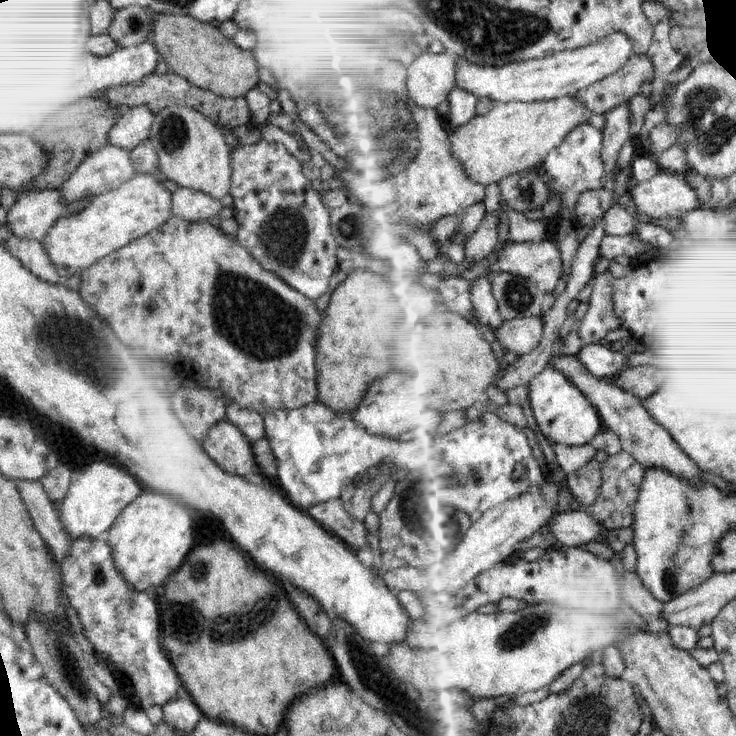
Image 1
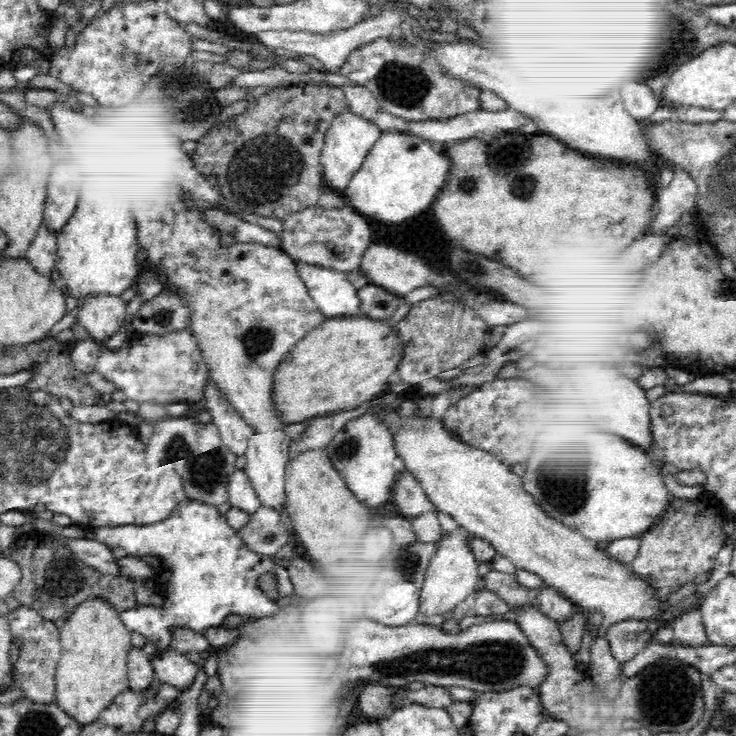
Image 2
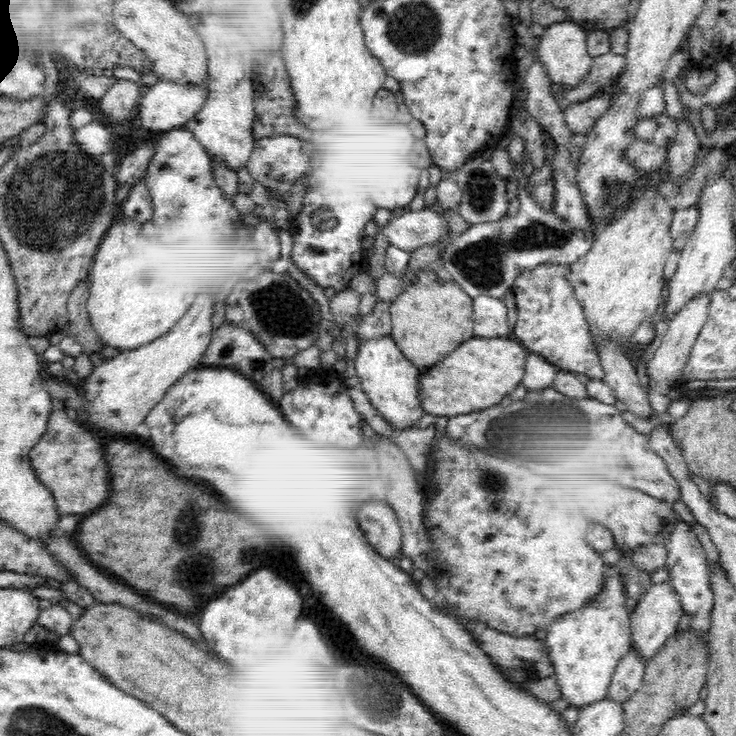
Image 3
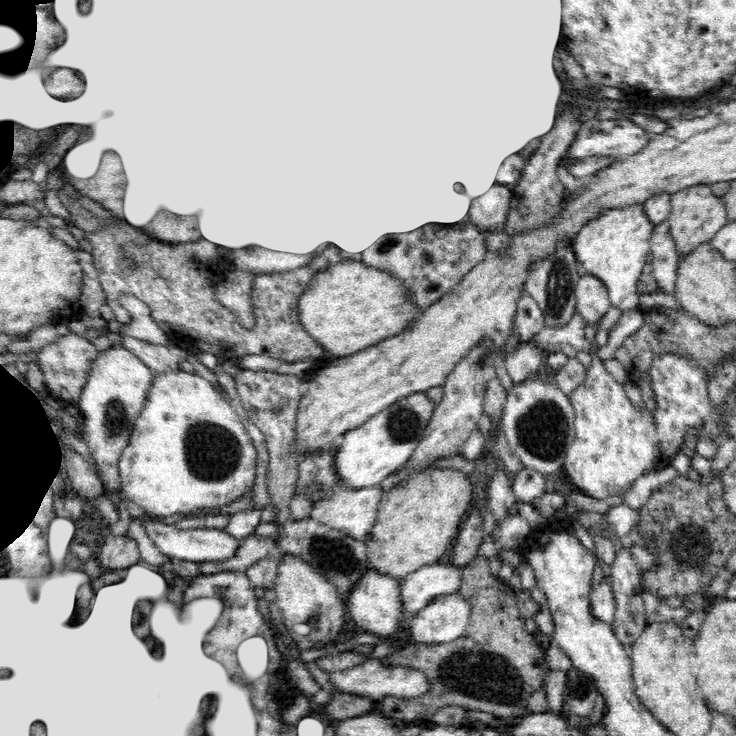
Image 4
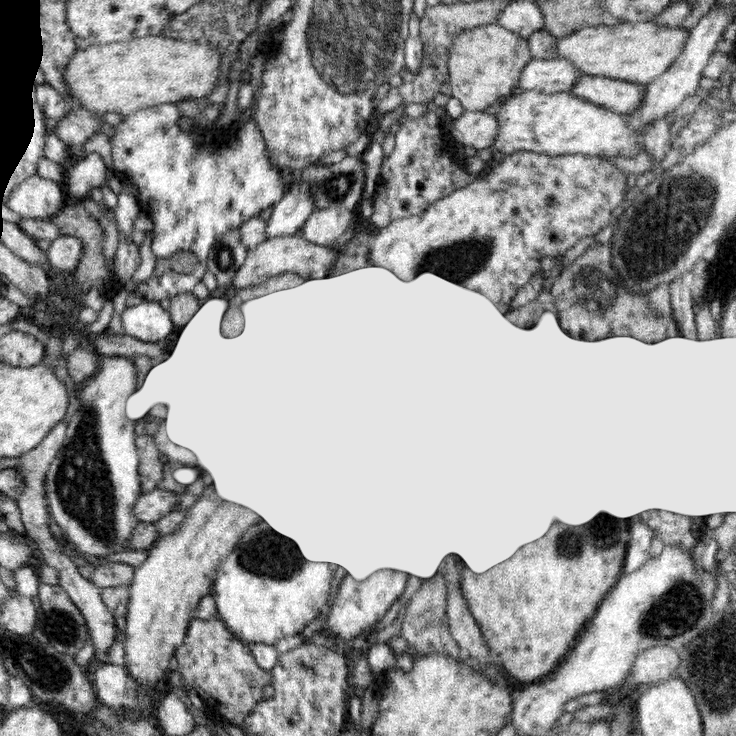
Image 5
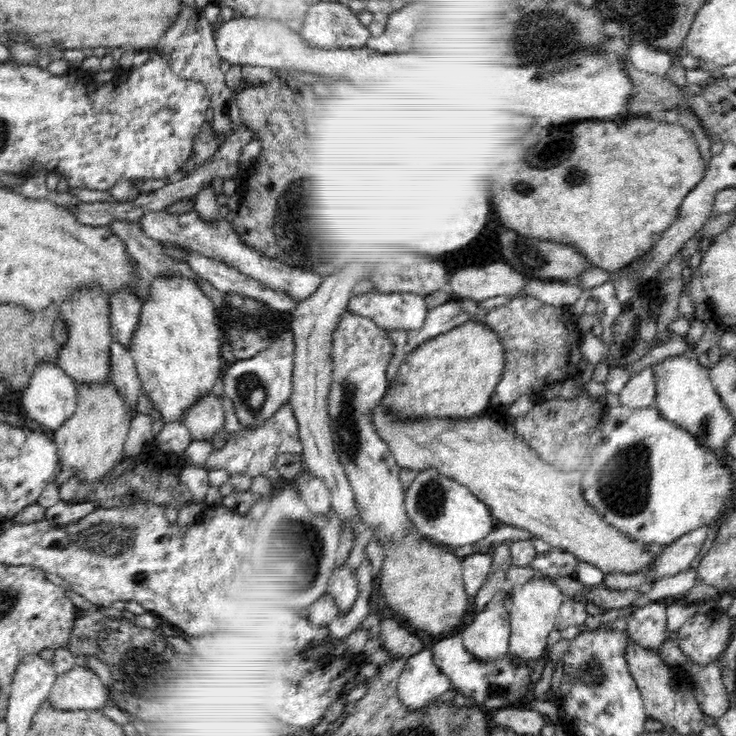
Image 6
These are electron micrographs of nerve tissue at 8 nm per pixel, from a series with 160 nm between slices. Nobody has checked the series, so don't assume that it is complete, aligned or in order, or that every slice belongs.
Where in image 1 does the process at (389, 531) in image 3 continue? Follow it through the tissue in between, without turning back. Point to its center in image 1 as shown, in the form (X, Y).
(226, 443)

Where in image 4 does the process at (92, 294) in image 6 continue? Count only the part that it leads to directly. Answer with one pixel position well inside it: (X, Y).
(695, 218)

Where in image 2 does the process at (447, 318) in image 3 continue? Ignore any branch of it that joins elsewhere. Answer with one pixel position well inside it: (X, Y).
(330, 521)

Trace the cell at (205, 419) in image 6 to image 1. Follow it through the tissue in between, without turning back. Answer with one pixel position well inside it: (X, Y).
(187, 203)

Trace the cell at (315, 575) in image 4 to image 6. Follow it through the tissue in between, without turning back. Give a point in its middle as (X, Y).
(535, 608)

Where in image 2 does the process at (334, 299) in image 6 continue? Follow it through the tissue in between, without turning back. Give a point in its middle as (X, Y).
(269, 445)

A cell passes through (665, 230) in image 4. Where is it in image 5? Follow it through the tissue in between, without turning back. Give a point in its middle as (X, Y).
(555, 76)

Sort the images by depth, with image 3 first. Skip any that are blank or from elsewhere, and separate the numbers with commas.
3, 1, 5, 2, 6, 4

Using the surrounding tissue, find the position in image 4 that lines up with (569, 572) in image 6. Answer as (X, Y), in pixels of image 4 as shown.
(257, 534)

